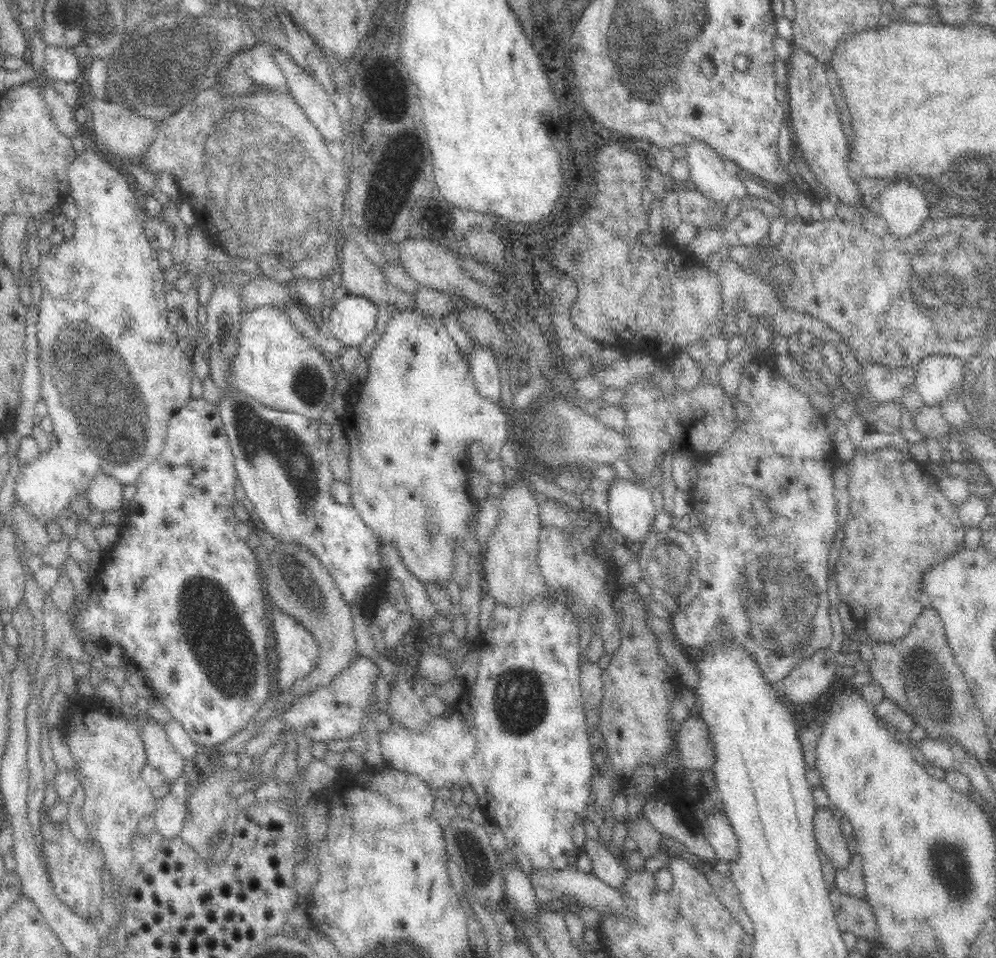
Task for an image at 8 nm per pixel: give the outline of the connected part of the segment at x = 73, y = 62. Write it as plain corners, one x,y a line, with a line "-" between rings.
47,46
45,68
48,80
57,83
76,82
81,74
79,58
73,49
64,46

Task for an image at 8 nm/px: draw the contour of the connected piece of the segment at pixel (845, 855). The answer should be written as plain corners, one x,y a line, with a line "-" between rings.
827,807
817,808
813,816
813,833
818,848
830,860
837,871
844,868
852,853
848,850
846,838
840,831
840,821
834,819
833,812

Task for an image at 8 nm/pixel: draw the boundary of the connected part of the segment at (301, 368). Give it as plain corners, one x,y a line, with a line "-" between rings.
259,306
254,310
241,310
240,331
238,334
238,350
234,358
228,362
226,370
226,387
234,393
244,393
260,405
282,412
296,413
318,421
325,406
330,404
334,394
334,379
328,365
328,357
316,349
313,340
306,339
296,332
287,315
282,314
278,307

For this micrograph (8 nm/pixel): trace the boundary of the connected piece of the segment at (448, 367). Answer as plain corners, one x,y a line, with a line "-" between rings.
416,310
398,311
388,321
384,335
380,337
370,356
366,358
366,362
368,371
364,382
361,384
356,382
345,395
347,408
345,409
345,417
343,419
350,419
350,422
346,421
346,438
350,438
349,480
347,481
351,499
349,506
354,506
361,520
366,526
371,528
374,534
377,534
377,538
394,544
394,547
402,555
407,570
418,578
420,582
424,584
441,582
446,585
448,578
452,576
452,566
454,566
453,549
455,544
462,545
464,542
464,536
466,536
468,530
468,518
472,521
470,532
475,532
474,526
477,525
477,517
480,511
478,500
470,492
468,476
470,466
466,456
468,444
480,442
488,460
498,460
502,446
512,437
510,426
506,423
506,417
504,417
505,411
502,410
502,407
497,402
478,394
466,358
461,354
461,350
455,345
450,334
447,333
442,320
429,314

